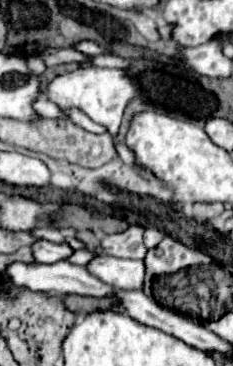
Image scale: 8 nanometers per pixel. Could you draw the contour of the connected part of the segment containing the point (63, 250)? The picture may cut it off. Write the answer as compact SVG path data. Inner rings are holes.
M41 239L33 245L33 255L37 263L57 263L59 259L67 261L73 255L73 249L69 245L57 245Z

